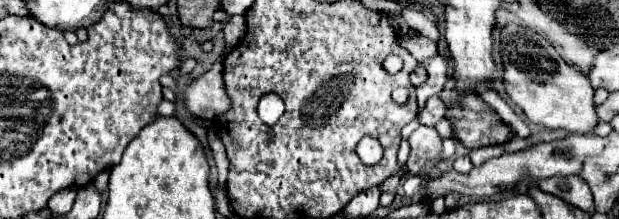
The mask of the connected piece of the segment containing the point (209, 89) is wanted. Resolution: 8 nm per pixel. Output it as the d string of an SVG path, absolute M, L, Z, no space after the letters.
M216 60L214 66L198 76L186 90L182 92L184 106L206 120L214 120L218 114L228 110L228 100L222 84L222 60Z

